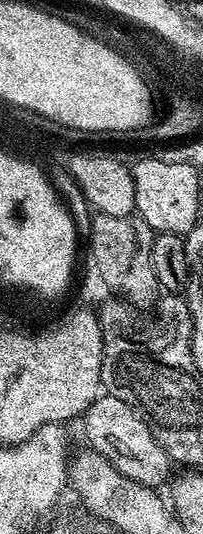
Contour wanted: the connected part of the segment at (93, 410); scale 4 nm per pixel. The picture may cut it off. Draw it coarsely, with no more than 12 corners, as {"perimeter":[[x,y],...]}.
{"perimeter":[[99,395],[86,439],[120,475],[157,490],[172,462],[138,410]]}

